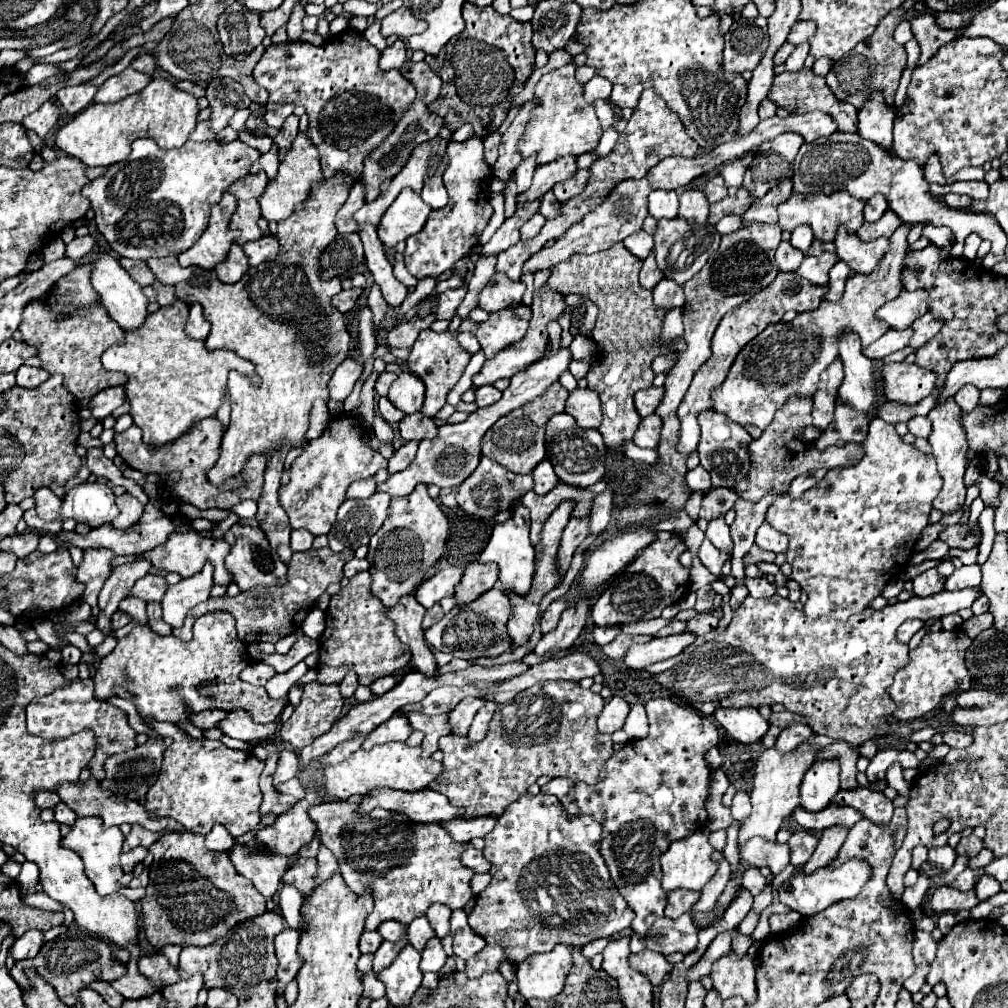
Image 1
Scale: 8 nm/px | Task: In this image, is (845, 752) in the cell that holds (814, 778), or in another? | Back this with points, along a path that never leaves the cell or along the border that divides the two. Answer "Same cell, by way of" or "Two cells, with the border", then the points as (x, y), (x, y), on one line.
Two cells, with the border (817, 759), (835, 758), (839, 760), (841, 768), (841, 790)

